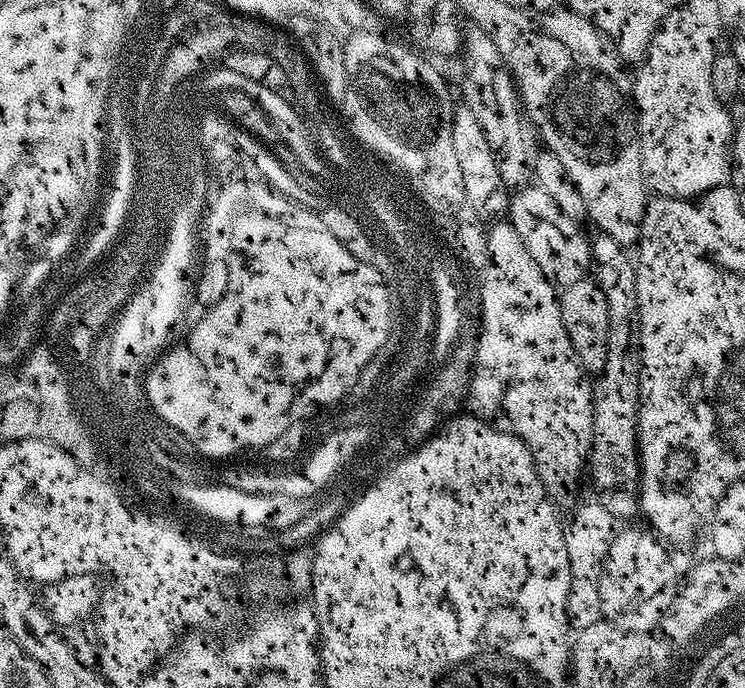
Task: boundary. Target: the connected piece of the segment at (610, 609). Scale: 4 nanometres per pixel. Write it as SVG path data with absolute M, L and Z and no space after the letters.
M625 527L614 538L602 570L602 614L622 630L648 634L664 617L678 587L678 572L668 557L669 549L651 531Z

